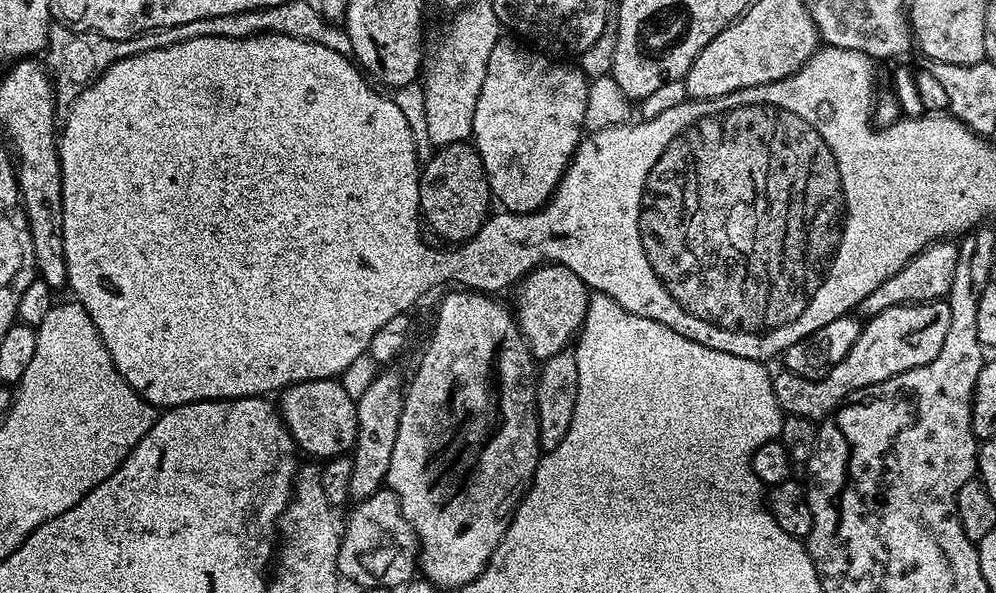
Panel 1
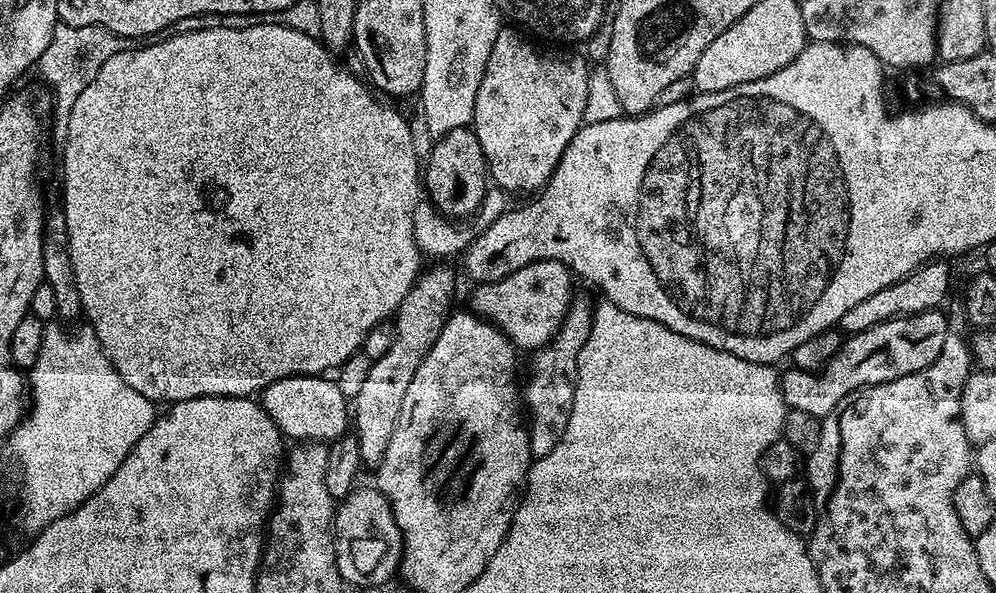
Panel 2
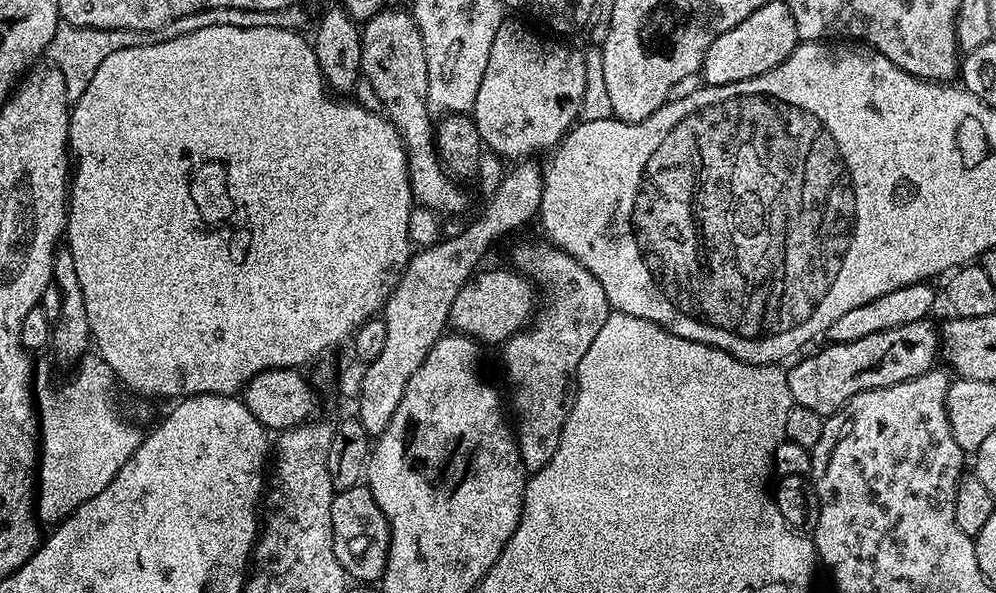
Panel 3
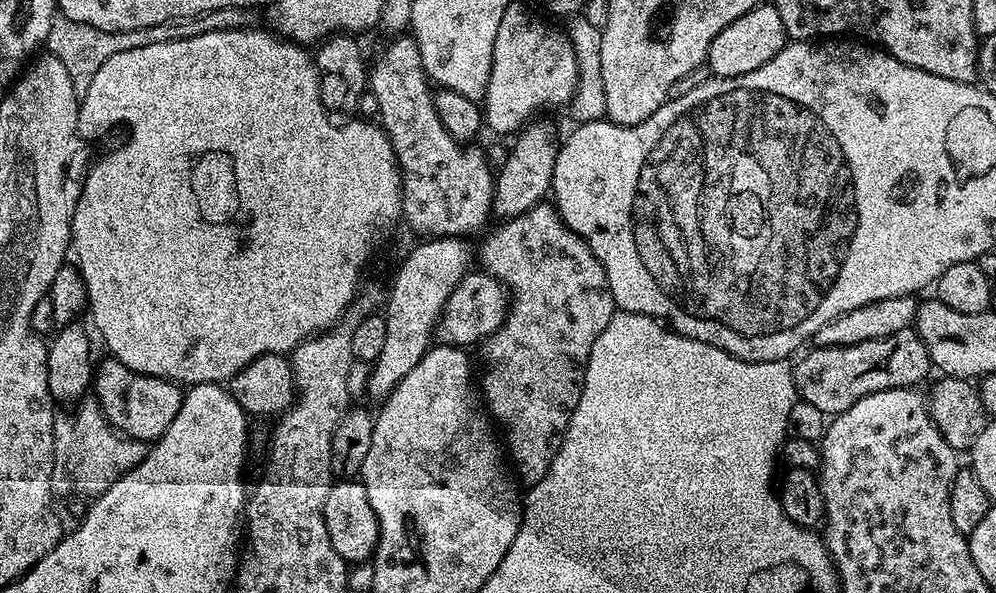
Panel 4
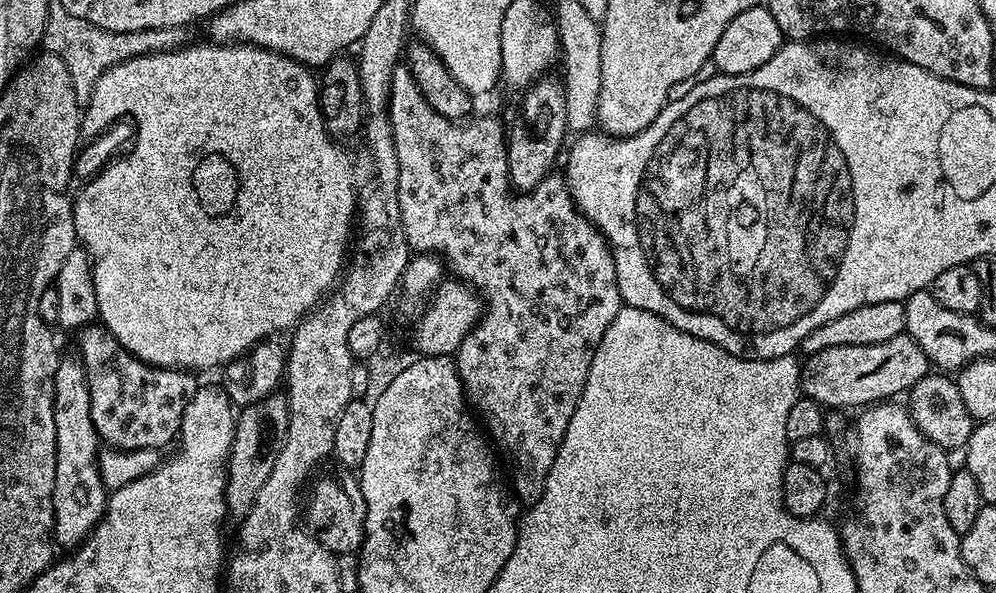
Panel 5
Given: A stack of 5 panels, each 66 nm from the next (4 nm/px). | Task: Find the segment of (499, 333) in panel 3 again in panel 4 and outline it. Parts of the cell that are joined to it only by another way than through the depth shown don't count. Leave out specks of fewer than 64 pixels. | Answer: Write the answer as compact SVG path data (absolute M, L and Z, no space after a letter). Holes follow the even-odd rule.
M469 271L468 275L462 278L462 282L454 286L454 294L446 298L446 306L442 310L440 321L436 324L435 339L449 348L467 349L468 344L479 345L502 326L505 316L508 315L509 299L504 285L499 284L487 272Z

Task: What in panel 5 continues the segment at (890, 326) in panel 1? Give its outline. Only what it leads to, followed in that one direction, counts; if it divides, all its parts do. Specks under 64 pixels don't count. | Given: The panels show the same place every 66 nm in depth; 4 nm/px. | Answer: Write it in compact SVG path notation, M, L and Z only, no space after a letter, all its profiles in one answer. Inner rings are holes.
M905 334L890 338L890 342L874 342L874 346L830 346L830 350L818 350L818 354L807 357L800 369L800 391L809 400L828 410L863 409L877 402L888 402L901 392L907 393L923 376L929 375L930 365L926 354Z

